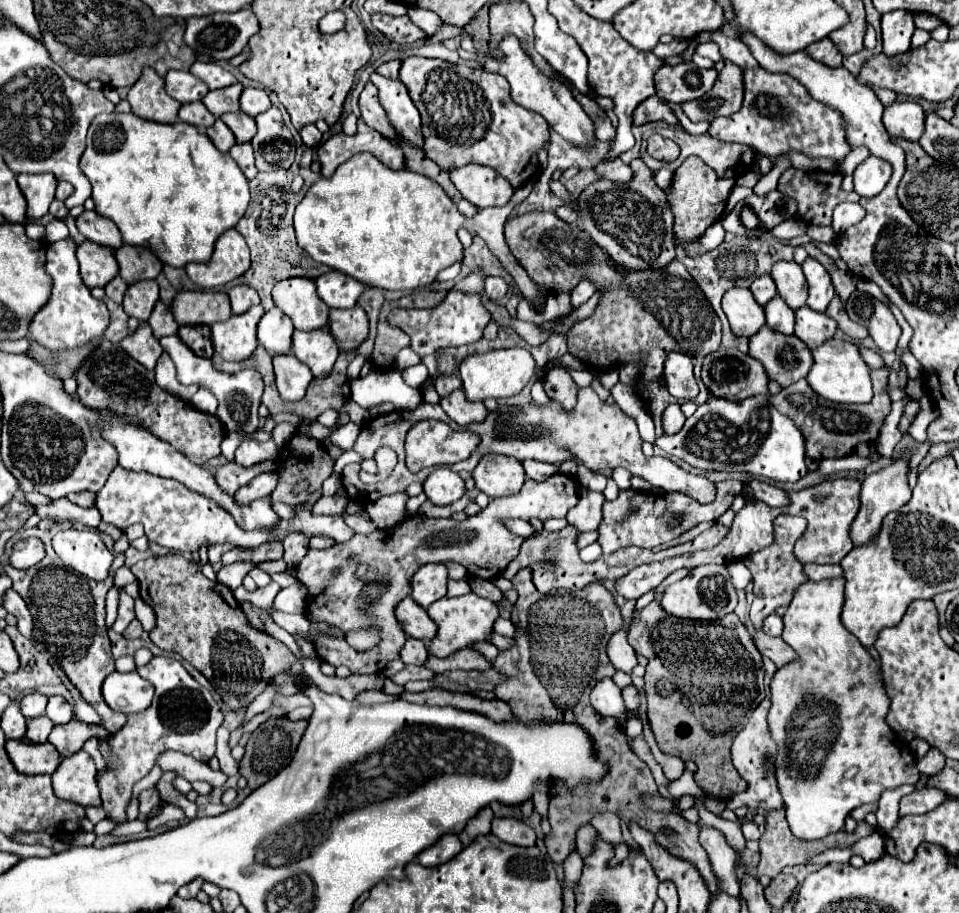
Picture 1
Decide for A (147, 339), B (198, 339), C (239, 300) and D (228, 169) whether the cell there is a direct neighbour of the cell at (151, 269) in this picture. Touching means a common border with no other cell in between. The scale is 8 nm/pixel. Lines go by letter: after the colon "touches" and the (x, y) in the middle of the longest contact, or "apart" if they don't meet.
A: apart
B: apart
C: apart
D: touches (145, 248)

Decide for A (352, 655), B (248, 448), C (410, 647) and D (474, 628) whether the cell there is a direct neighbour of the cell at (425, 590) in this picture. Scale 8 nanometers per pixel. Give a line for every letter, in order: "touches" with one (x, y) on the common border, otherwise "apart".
A: touches (417, 571)
B: apart
C: apart
D: touches (435, 601)

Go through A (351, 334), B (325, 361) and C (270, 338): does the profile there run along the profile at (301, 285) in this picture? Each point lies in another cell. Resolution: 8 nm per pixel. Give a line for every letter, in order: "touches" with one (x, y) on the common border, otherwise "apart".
A: touches (328, 318)
B: touches (311, 329)
C: touches (286, 315)

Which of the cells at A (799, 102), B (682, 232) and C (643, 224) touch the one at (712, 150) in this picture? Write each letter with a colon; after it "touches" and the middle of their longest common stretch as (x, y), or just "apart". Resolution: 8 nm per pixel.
A: touches (733, 142)
B: touches (703, 162)
C: touches (645, 164)

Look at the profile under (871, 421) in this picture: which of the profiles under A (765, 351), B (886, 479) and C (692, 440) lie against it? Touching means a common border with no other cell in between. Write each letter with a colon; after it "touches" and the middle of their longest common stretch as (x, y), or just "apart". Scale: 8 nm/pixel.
A: touches (794, 382)
B: apart
C: touches (791, 420)

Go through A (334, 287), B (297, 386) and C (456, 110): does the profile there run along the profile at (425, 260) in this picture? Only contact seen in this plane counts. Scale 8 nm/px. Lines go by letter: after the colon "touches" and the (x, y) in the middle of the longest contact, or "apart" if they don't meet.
A: touches (350, 276)
B: apart
C: touches (523, 183)

